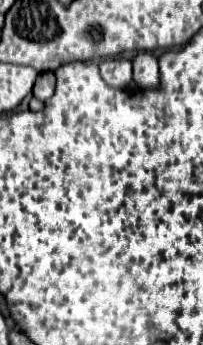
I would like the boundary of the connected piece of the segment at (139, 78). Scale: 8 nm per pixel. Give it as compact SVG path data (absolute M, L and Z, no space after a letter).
M140 53L132 61L134 65L134 81L140 89L158 89L160 87L160 69L158 59L150 53Z

